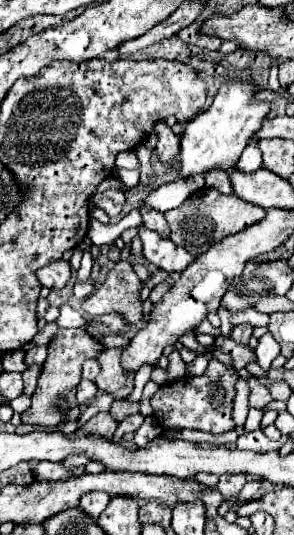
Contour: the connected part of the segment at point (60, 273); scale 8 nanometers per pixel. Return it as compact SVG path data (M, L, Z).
M54 261L52 265L46 265L42 267L36 275L38 275L38 281L48 287L48 289L62 289L68 279L70 279L70 273L72 273L72 267L68 261Z

